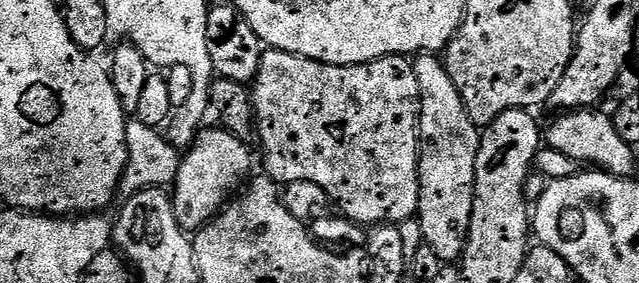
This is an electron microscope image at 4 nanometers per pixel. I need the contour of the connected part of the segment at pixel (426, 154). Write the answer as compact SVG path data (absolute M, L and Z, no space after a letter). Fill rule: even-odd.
M421 54L412 61L415 78L419 78L421 119L419 121L419 206L415 219L422 226L422 238L442 262L457 262L465 255L473 213L475 162L481 145L478 125L467 114L451 74L447 74L442 57Z

